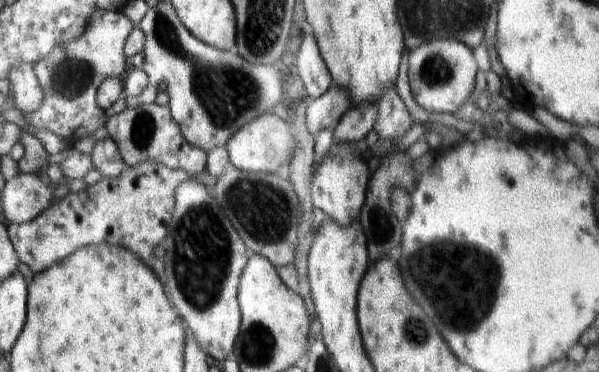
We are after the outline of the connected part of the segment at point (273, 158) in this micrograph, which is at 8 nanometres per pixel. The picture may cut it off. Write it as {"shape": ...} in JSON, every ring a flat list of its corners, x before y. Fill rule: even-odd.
{"shape":[[263,113,261,117,253,119,251,123,237,129,227,139,226,149,228,159,238,169,244,171,255,171,259,173,273,173,283,171,289,166,293,156,293,135,290,132,289,121,283,121,281,117,270,113]]}

